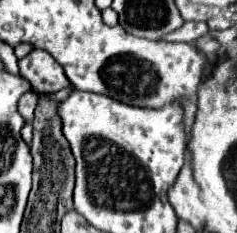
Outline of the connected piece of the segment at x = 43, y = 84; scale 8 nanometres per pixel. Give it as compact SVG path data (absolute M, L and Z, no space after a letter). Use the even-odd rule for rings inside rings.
M33 49L29 55L19 59L19 71L37 93L55 93L69 85L63 67L43 49Z

